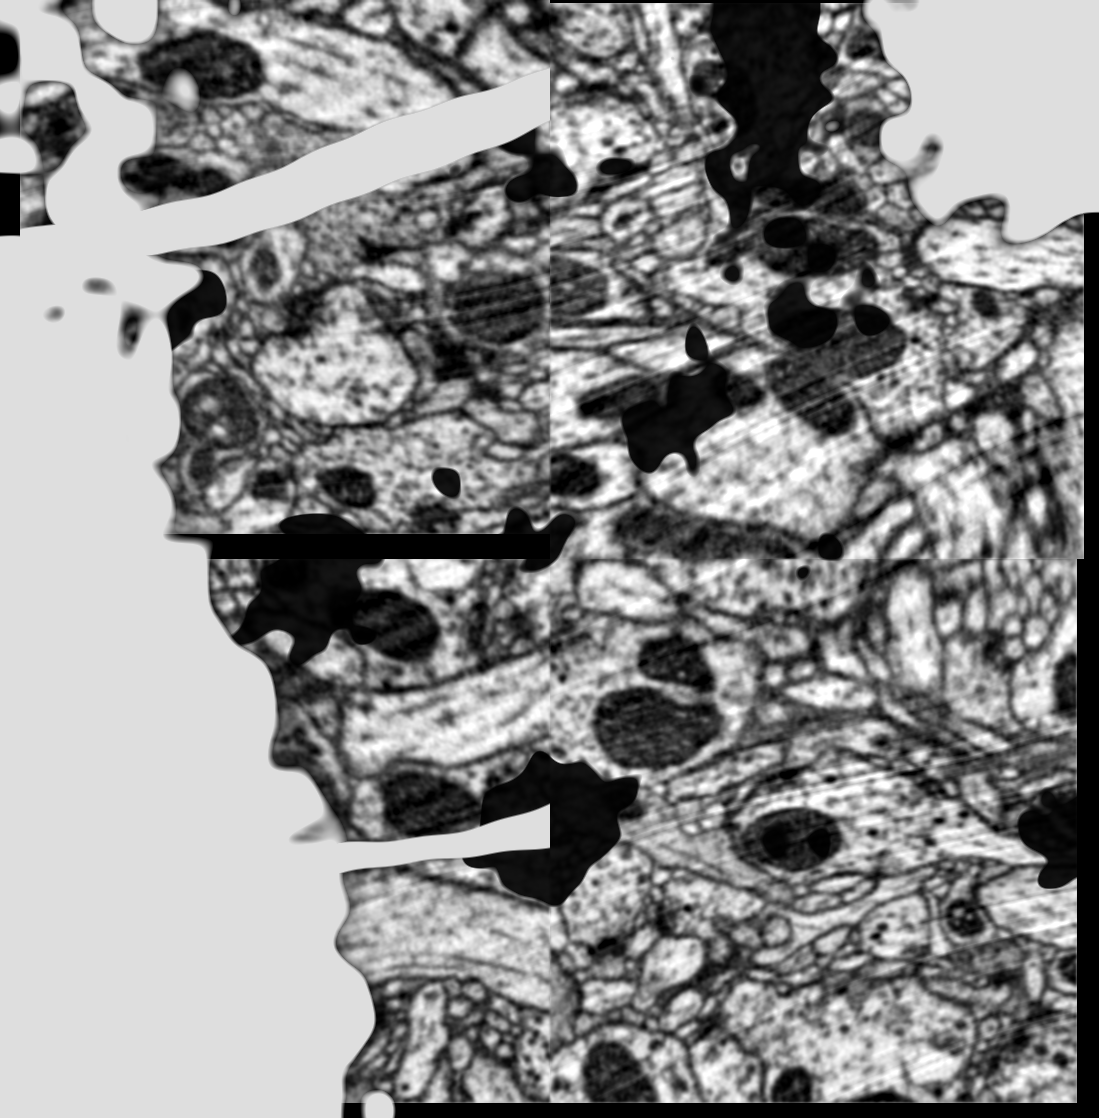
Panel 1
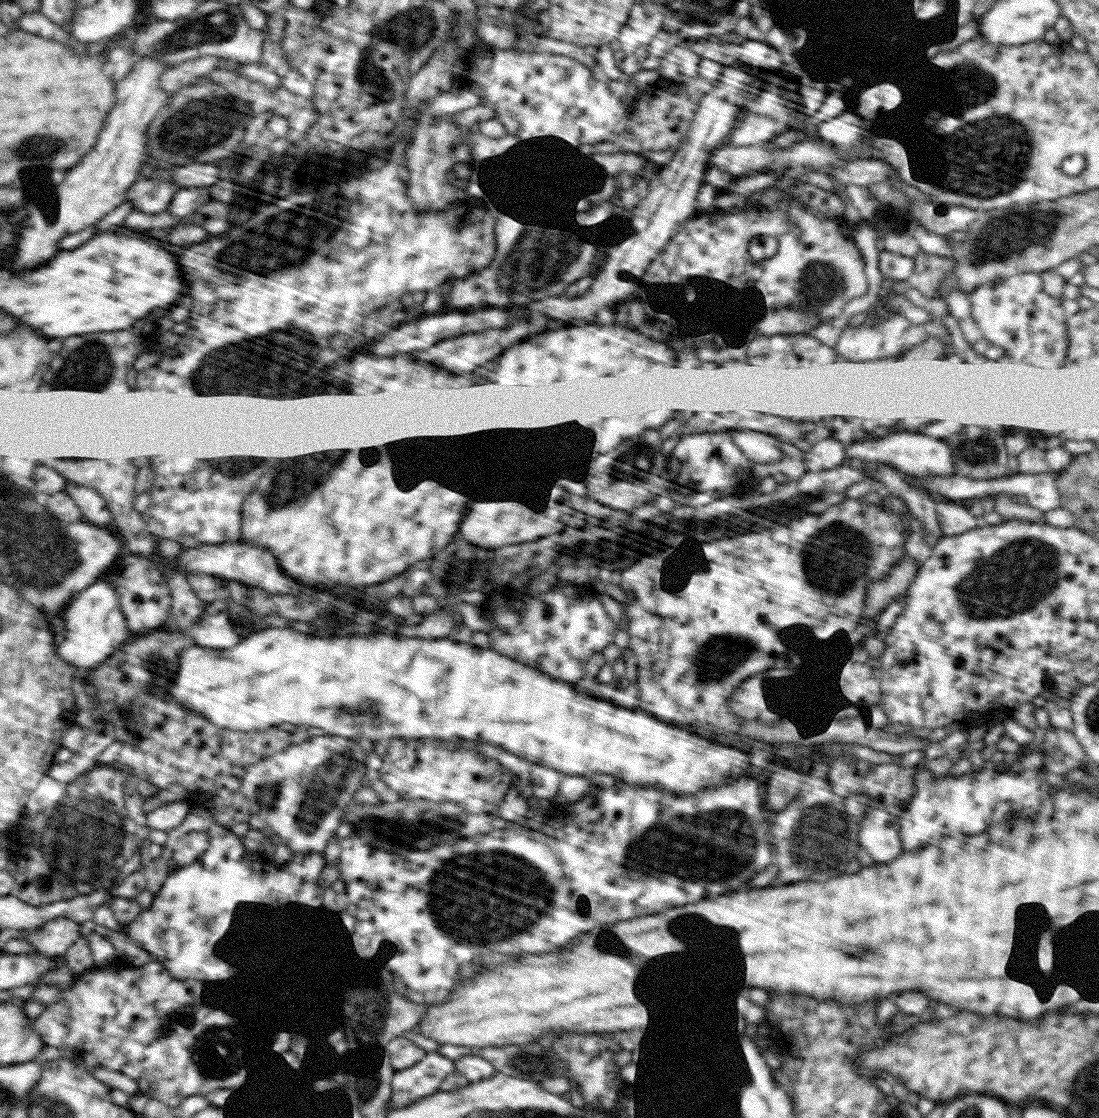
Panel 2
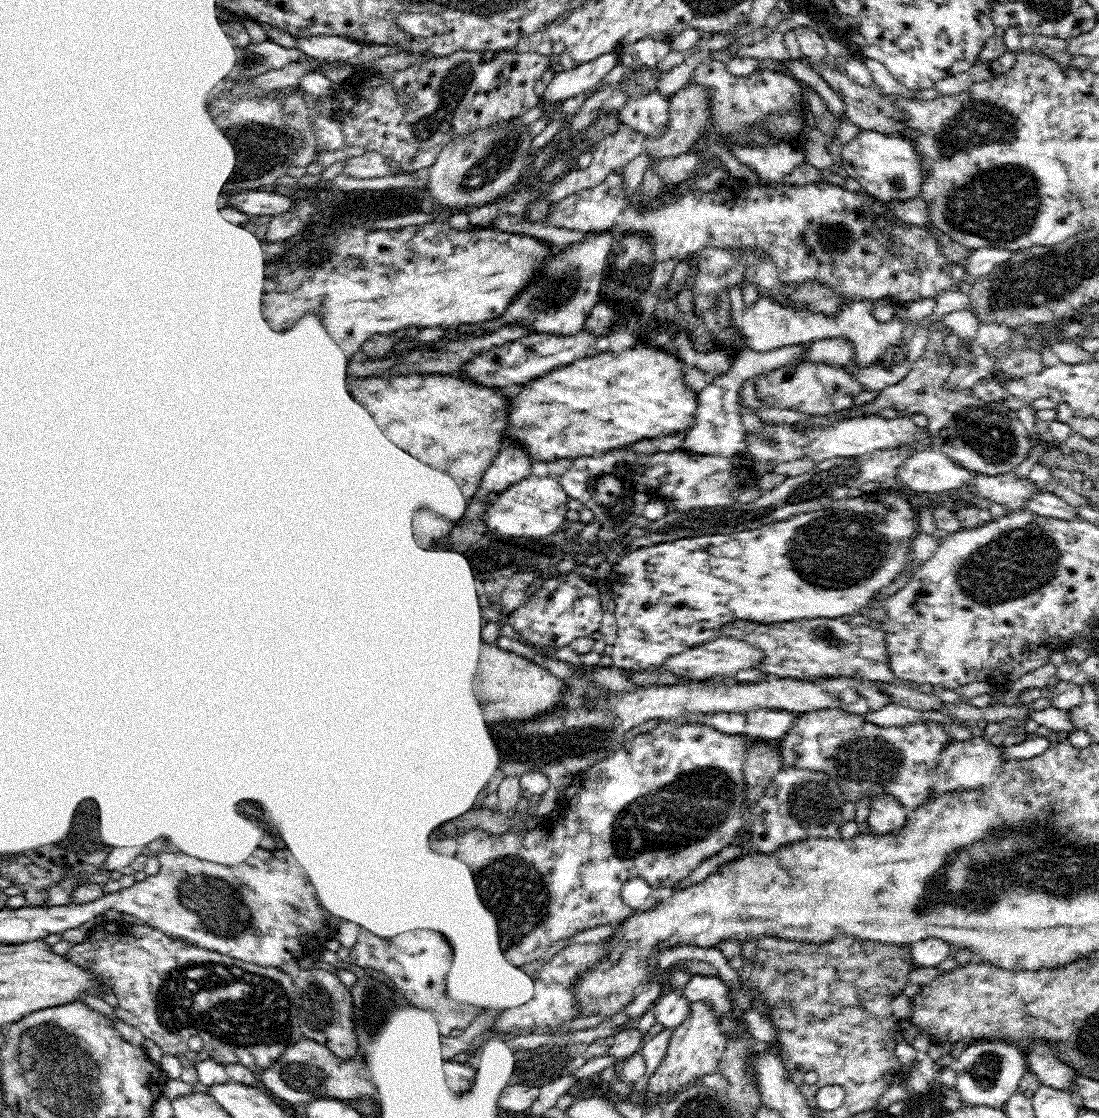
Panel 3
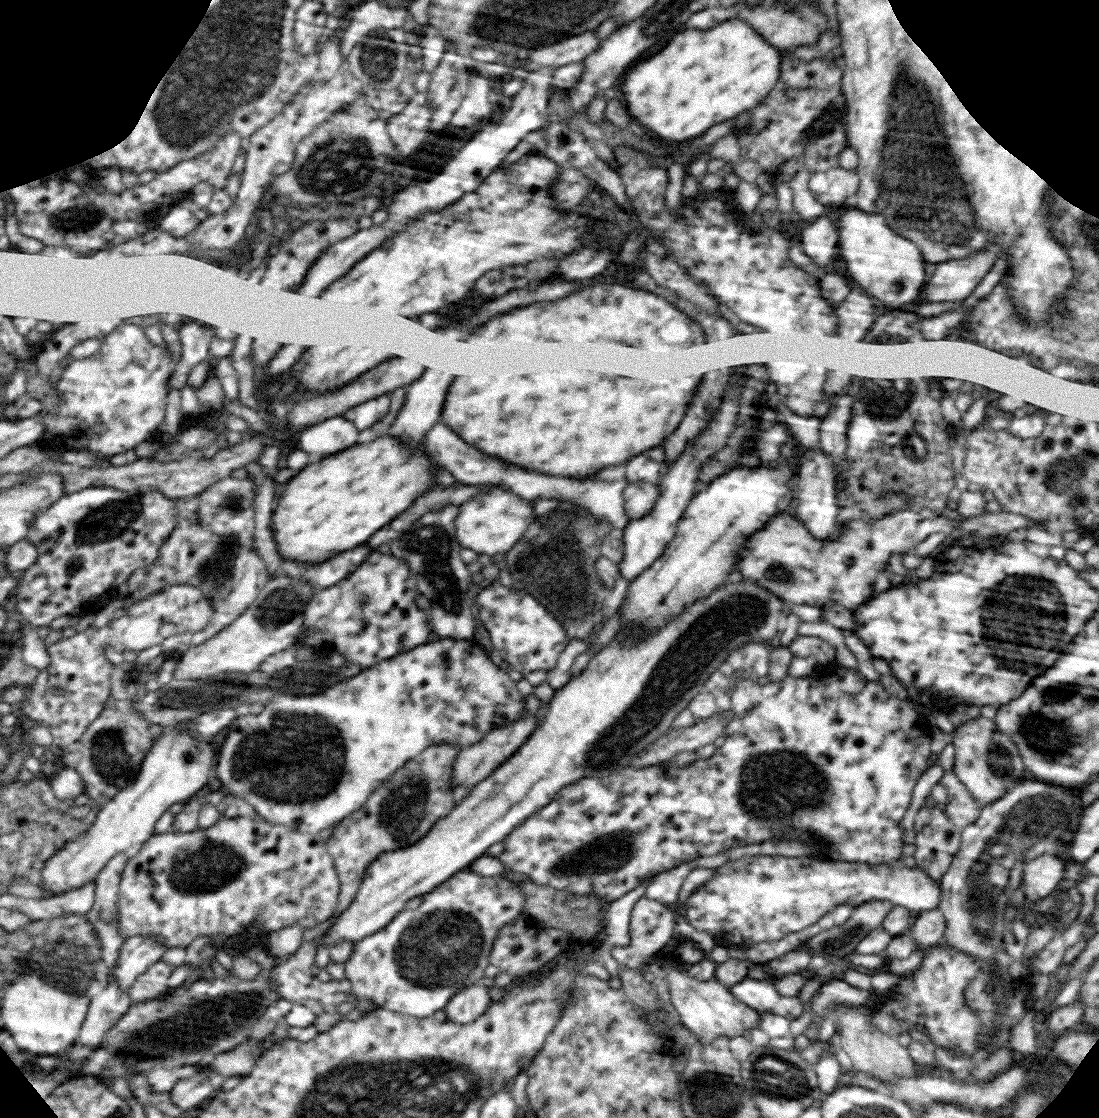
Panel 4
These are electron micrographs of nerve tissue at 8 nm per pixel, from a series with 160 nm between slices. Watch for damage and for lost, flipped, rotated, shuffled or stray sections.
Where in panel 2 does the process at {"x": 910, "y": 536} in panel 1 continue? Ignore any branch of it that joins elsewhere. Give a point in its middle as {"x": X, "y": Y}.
{"x": 216, "y": 631}

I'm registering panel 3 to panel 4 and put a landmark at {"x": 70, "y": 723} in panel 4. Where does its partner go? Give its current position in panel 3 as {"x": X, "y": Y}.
{"x": 1010, "y": 384}

